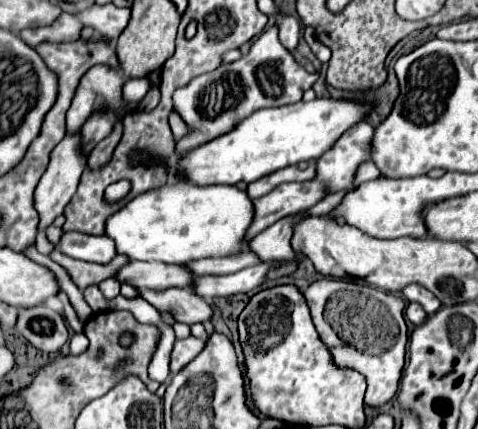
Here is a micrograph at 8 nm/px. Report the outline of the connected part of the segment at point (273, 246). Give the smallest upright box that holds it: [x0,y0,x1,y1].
[250,207,330,279]

